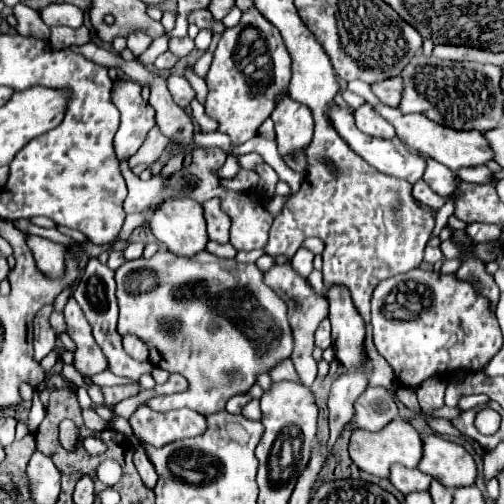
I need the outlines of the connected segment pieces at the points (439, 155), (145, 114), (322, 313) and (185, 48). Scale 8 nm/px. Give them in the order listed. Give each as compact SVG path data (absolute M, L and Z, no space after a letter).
M378 105L376 111L396 127L398 137L408 145L410 151L420 151L422 155L432 157L438 163L446 165L454 173L462 167L478 167L478 165L486 165L488 161L494 159L494 153L490 153L490 145L486 145L486 137L478 131L446 129L446 127L430 121L428 117L404 115L400 109L394 109L394 107L388 107L388 105Z
M130 79L114 83L114 105L122 113L120 129L114 137L116 155L120 161L128 161L144 143L148 131L156 125L154 107L140 97L140 85Z
M290 263L284 265L276 265L270 271L266 271L266 285L272 287L272 291L276 295L280 295L286 303L288 303L288 321L290 327L294 331L294 351L292 351L292 363L300 375L300 381L306 383L308 387L312 385L312 381L316 379L316 361L312 357L312 349L314 349L314 331L318 329L320 321L328 315L328 301L324 295L316 295L312 291L312 287L306 283L304 277L300 277Z
M172 37L172 39L170 39L170 51L172 51L176 57L186 57L192 49L194 49L194 39L190 39L190 37L182 37L182 39Z

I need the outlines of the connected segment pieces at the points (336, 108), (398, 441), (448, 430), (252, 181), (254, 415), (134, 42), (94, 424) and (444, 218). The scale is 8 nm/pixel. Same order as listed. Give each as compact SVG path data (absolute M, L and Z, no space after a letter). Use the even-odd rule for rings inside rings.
M332 103L330 105L330 111L328 111L328 119L330 123L334 125L336 133L348 143L348 147L358 153L360 157L364 157L366 163L370 163L372 167L376 167L380 173L386 173L386 175L392 175L392 177L398 177L398 179L406 179L408 183L416 183L418 179L422 179L424 175L424 169L426 169L426 161L414 153L410 153L406 149L406 145L398 139L398 137L392 137L392 139L382 139L382 137L370 137L366 133L362 133L356 125L354 125L354 115L350 109L342 109L340 105Z
M394 419L390 425L384 429L370 433L370 431L354 431L350 439L350 457L352 461L366 473L388 479L390 477L390 467L394 463L400 463L404 467L416 467L422 459L422 437L420 433L404 419Z
M426 417L426 421L428 421L428 425L430 425L436 433L440 433L440 435L456 435L456 437L460 437L460 433L458 433L454 427L450 427L452 423L446 421L446 419L434 419L434 421L430 421L430 417Z
M241 169L236 177L232 179L221 179L220 184L231 190L248 191L255 189L260 177L253 170Z
M250 399L250 403L242 409L242 415L252 421L260 421L260 403L258 399Z
M138 31L138 33L134 33L134 35L128 37L128 49L130 49L136 57L142 55L142 53L150 47L150 43L152 43L152 39L150 39L148 35L144 35L142 31Z
M93 408L82 410L82 417L85 426L94 431L102 431L107 427L108 421L101 418Z
M454 198L447 199L443 207L436 214L435 227L432 232L432 238L438 237L442 228L448 223L448 218L454 213Z

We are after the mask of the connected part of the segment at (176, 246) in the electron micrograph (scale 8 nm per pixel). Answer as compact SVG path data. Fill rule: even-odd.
M168 197L168 199L164 199L162 205L152 213L150 227L152 227L152 233L156 235L156 239L160 243L164 243L168 251L172 251L180 257L192 257L198 251L202 251L208 243L202 205L198 205L196 201L190 201L190 197Z

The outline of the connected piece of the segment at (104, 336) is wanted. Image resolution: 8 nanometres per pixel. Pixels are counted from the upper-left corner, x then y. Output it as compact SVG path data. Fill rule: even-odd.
M92 257L84 269L84 273L80 275L80 281L74 289L74 297L78 301L78 305L82 307L88 323L92 325L92 333L96 343L100 345L100 349L104 351L104 355L108 357L110 363L110 371L114 375L120 377L130 377L130 379L138 379L142 373L150 373L154 369L154 365L150 365L150 361L139 362L134 361L124 349L122 349L122 337L116 331L116 321L118 321L118 303L114 297L114 271L108 269L108 265L102 265L96 257Z

